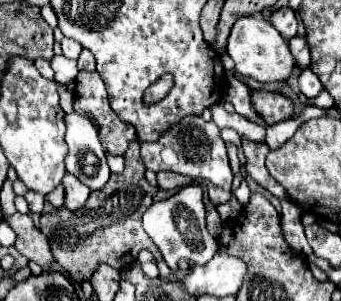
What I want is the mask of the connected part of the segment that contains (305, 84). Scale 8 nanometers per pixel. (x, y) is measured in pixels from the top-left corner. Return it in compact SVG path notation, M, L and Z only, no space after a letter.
M306 67L306 69L300 73L298 81L300 81L300 91L302 91L306 97L314 97L314 95L318 95L318 93L324 89L322 83L320 83L320 79L318 79L318 75L316 75L310 67Z

